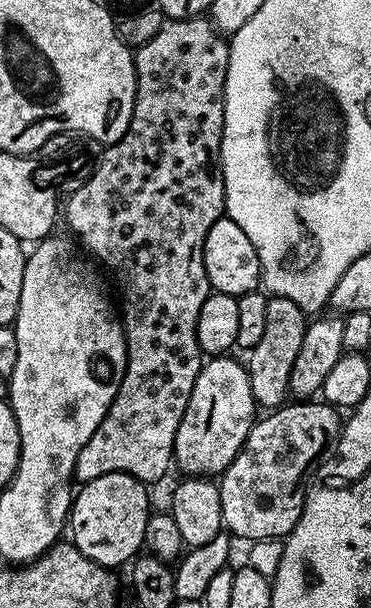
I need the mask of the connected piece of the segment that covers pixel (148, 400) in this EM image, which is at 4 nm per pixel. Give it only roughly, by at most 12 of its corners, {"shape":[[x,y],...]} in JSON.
{"shape":[[167,19],[65,203],[127,368],[80,484],[154,485],[205,362],[228,40]]}

